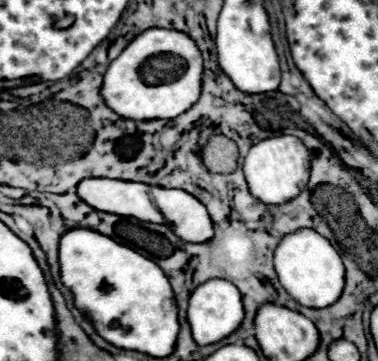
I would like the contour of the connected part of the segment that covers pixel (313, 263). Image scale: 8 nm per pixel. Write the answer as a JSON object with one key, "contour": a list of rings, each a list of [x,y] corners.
{"contour":[[[298,230],[282,238],[274,254],[274,268],[284,290],[306,308],[328,308],[344,290],[344,264],[332,244],[314,230]]]}

